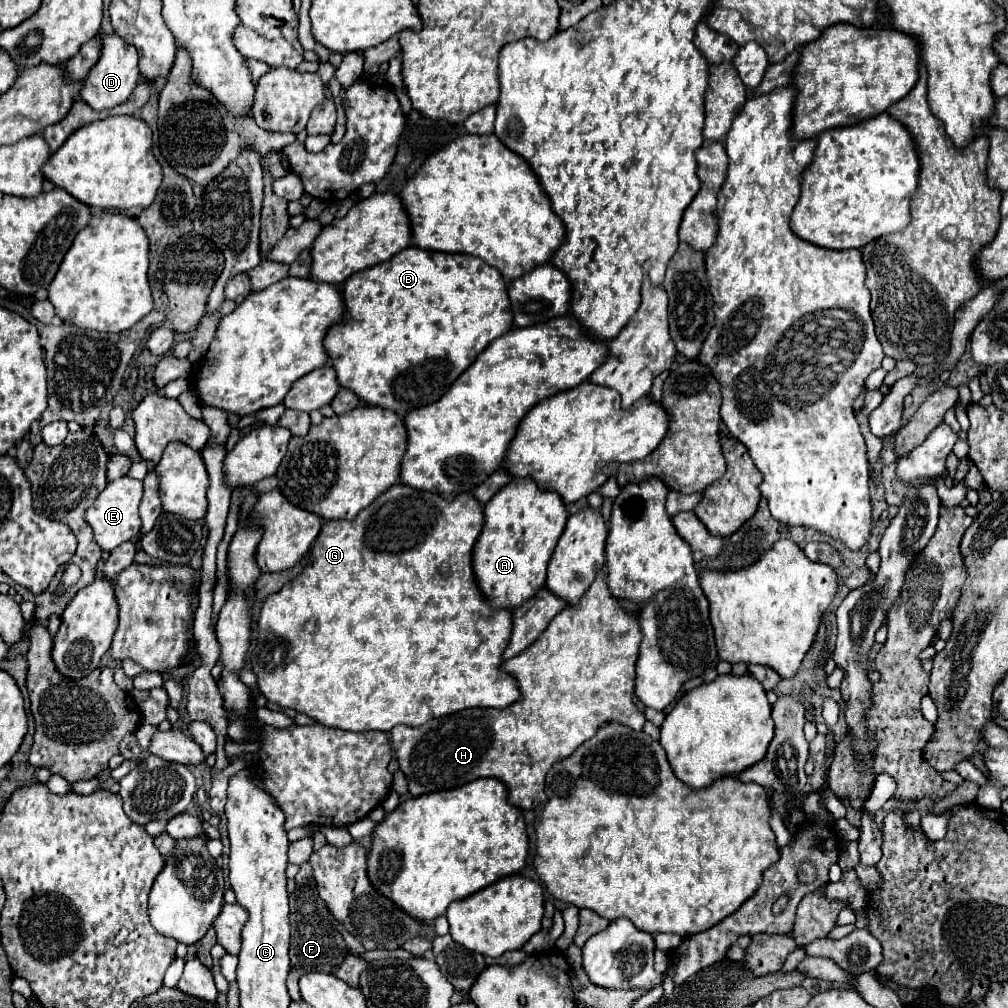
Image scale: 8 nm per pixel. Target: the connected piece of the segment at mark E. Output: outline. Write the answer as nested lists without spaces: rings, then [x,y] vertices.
[[[125,475],[121,479],[111,481],[107,485],[107,489],[101,491],[97,501],[87,509],[85,521],[93,527],[95,541],[103,551],[113,551],[117,545],[121,545],[125,541],[133,541],[139,537],[141,517],[139,517],[137,509],[141,503],[141,495],[143,495],[143,483]]]

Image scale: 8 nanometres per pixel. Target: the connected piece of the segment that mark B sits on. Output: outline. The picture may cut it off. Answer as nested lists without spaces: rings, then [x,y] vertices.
[[[415,245],[403,249],[389,261],[383,261],[375,267],[369,267],[365,271],[359,271],[351,275],[345,283],[343,289],[343,299],[345,299],[345,317],[341,323],[333,325],[325,337],[325,349],[329,357],[333,359],[333,369],[337,371],[337,379],[345,389],[351,389],[357,393],[367,405],[377,405],[385,409],[393,409],[401,417],[405,417],[413,409],[421,409],[425,405],[431,405],[433,401],[441,399],[449,387],[455,383],[455,379],[475,361],[475,357],[497,337],[505,335],[513,327],[513,311],[507,295],[507,283],[501,277],[497,269],[493,269],[489,263],[481,261],[479,257],[465,255],[465,253],[441,253],[441,251],[429,251],[429,249],[419,249]]]

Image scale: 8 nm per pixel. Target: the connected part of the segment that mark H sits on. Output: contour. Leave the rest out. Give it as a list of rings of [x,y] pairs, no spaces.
[[[599,571],[595,581],[591,583],[591,587],[585,591],[585,595],[575,603],[575,605],[567,605],[559,615],[555,615],[549,623],[549,627],[543,631],[543,635],[531,645],[527,647],[523,653],[519,653],[517,657],[513,659],[507,659],[503,663],[503,671],[511,673],[517,681],[519,681],[519,689],[521,689],[521,699],[517,703],[513,703],[511,707],[507,709],[467,709],[467,711],[459,711],[459,713],[453,713],[453,715],[447,715],[447,717],[441,717],[441,719],[435,719],[435,721],[427,721],[425,725],[421,727],[407,727],[407,725],[397,725],[391,729],[391,741],[393,741],[393,749],[395,749],[395,755],[397,755],[397,761],[399,761],[399,767],[401,771],[405,773],[407,781],[409,781],[409,791],[411,795],[423,795],[423,793],[431,793],[431,791],[445,791],[445,789],[455,789],[455,787],[461,787],[473,779],[479,779],[479,777],[495,777],[495,779],[501,779],[507,789],[509,789],[509,801],[521,809],[535,809],[537,805],[543,805],[547,801],[547,795],[545,795],[545,777],[549,773],[549,769],[557,763],[557,761],[563,761],[567,759],[581,743],[585,743],[587,739],[591,739],[605,723],[621,723],[621,725],[627,725],[635,731],[641,731],[643,725],[645,725],[645,715],[639,711],[639,707],[633,703],[633,697],[635,697],[635,663],[637,663],[637,657],[639,657],[639,645],[641,645],[641,639],[643,639],[643,633],[641,633],[641,627],[639,627],[639,615],[635,611],[625,611],[619,601],[611,595],[609,587],[607,587],[607,573],[605,571]]]

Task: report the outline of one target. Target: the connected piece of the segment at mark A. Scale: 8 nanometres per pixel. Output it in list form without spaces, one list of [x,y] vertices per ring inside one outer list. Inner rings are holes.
[[[517,477],[493,495],[493,499],[485,505],[483,513],[485,513],[485,527],[475,543],[477,557],[473,557],[475,579],[485,599],[493,607],[509,607],[509,609],[521,607],[529,597],[533,597],[533,593],[537,593],[541,585],[545,585],[549,559],[567,523],[565,503],[555,491],[541,491],[531,477]]]

